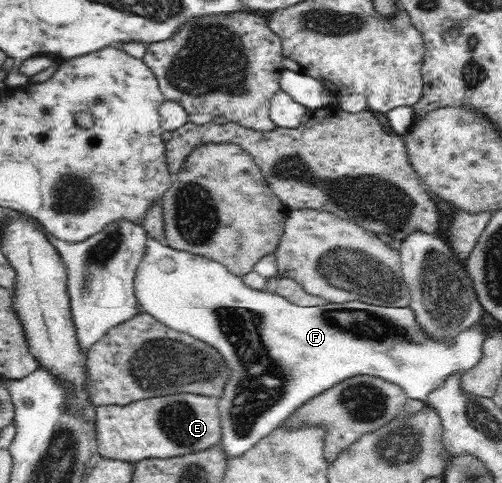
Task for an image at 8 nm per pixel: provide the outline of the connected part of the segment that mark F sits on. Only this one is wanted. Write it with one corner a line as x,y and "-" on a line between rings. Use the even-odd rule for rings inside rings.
152,238
147,240
146,246
144,258
134,277
134,294
138,304
162,326
211,345
222,354
232,371
218,401
223,435
219,445
229,459
240,457
252,449
303,403
345,380
358,375
381,378
399,386
408,398
425,401
426,396
434,389
440,389
450,375
463,376
483,356
481,347
486,329
483,325
464,329
450,345
445,345
421,330
410,307
383,307
361,301
300,307
272,292
248,287
240,276
233,275
227,267
211,258
177,251

